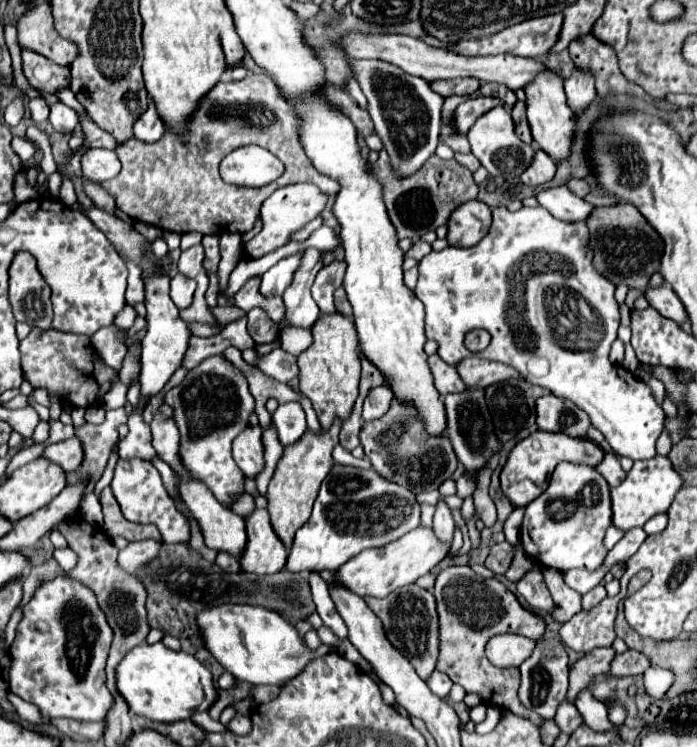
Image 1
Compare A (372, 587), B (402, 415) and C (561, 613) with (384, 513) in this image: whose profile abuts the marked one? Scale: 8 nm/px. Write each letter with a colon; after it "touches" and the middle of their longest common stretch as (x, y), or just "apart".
A: touches (377, 546)
B: touches (393, 481)
C: apart

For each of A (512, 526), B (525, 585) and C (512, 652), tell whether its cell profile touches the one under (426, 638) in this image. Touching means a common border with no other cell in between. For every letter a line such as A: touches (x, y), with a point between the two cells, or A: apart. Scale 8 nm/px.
A: apart
B: apart
C: apart

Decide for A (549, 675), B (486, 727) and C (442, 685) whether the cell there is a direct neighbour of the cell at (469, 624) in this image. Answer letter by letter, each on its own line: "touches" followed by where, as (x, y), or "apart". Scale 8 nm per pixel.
A: touches (520, 700)
B: touches (494, 705)
C: touches (446, 675)

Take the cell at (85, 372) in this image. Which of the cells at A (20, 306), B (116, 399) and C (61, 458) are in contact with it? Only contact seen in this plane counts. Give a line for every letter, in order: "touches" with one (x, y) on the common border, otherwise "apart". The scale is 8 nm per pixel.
A: touches (40, 328)
B: touches (110, 389)
C: apart

